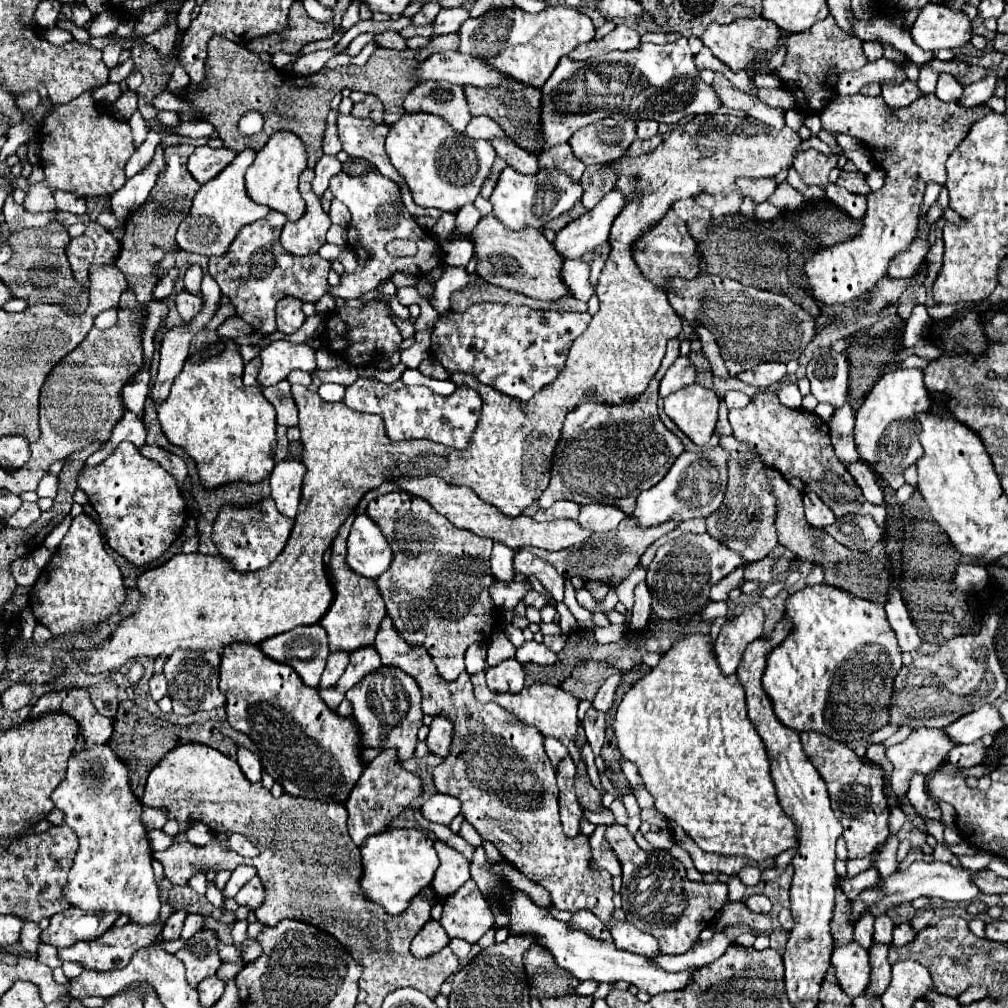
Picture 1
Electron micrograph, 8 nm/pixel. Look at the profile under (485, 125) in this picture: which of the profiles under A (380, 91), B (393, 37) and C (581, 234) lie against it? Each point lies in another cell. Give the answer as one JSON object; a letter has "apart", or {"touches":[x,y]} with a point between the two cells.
{"A":"apart","B":"apart","C":"apart"}

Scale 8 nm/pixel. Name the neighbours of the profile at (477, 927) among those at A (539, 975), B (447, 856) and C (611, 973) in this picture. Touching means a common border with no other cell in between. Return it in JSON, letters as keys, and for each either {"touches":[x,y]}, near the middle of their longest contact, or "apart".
{"A":"apart","B":{"touches":[456,889]},"C":{"touches":[476,885]}}

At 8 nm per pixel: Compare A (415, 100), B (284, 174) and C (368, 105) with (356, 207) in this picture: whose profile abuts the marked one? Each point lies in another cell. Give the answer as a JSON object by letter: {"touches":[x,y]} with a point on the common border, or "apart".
{"A":"apart","B":"apart","C":"apart"}

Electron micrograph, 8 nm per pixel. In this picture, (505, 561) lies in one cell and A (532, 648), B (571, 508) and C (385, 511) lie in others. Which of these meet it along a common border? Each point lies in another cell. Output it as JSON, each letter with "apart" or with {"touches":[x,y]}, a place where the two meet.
{"A":"apart","B":"apart","C":{"touches":[490,561]}}

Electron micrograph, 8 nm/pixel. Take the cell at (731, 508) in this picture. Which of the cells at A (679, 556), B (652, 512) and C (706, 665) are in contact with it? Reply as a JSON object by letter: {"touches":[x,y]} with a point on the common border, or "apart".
{"A":{"touches":[727,545]},"B":{"touches":[728,478]},"C":"apart"}

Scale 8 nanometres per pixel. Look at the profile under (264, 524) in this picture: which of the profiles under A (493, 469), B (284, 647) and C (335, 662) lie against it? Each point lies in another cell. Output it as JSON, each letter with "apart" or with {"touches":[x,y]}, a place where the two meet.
{"A":{"touches":[258,569]},"B":"apart","C":"apart"}

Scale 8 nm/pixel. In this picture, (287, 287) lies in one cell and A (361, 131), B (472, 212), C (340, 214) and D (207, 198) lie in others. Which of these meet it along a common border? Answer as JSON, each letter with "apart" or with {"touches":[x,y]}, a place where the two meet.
{"A":"apart","B":"apart","C":"apart","D":{"touches":[237,234]}}

